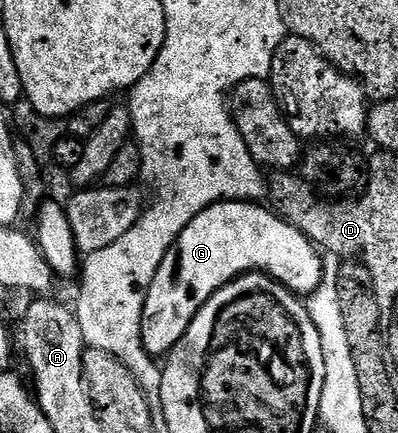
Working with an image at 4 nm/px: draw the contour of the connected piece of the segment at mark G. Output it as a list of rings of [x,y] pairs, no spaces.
[[[223,200],[221,204],[202,210],[202,214],[198,214],[198,218],[194,218],[194,222],[190,222],[190,226],[182,230],[166,258],[162,258],[162,266],[158,266],[158,274],[154,274],[147,288],[146,302],[140,315],[140,337],[144,343],[144,351],[149,356],[167,357],[172,347],[182,338],[182,334],[186,334],[190,322],[194,322],[198,310],[206,306],[210,297],[231,280],[245,276],[248,272],[262,272],[265,276],[271,276],[282,287],[297,294],[312,292],[319,286],[320,279],[324,276],[324,264],[320,261],[321,253],[316,245],[307,240],[283,216],[265,208],[259,208],[256,202]]]

